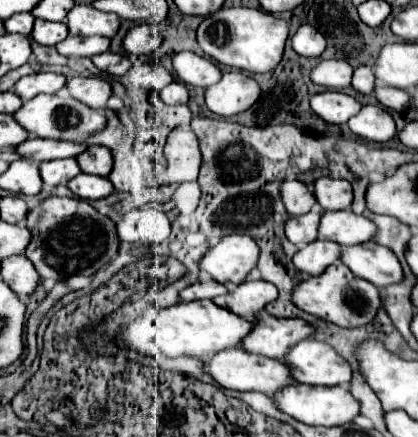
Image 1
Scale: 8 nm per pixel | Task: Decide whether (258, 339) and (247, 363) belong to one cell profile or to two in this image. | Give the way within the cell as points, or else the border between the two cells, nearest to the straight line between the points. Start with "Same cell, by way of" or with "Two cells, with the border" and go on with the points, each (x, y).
Two cells, with the border (242, 347), (251, 354), (258, 354), (261, 356), (266, 356), (267, 358), (274, 358), (277, 360), (284, 361)

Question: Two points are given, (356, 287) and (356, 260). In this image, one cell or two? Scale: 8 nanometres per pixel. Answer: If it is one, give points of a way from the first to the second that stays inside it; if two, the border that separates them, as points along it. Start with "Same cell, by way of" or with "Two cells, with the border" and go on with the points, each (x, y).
Two cells, with the border (341, 261), (347, 268), (351, 269), (355, 276), (368, 280), (382, 293)

